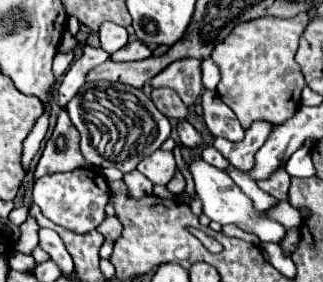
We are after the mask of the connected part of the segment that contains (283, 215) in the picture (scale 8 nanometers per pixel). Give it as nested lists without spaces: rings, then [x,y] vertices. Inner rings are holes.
[[[279,201],[279,204],[275,205],[275,207],[267,209],[267,211],[265,211],[265,217],[271,217],[271,219],[279,221],[285,229],[299,227],[301,221],[303,221],[303,219],[301,219],[301,213],[299,213],[295,207],[291,207],[287,201]]]

